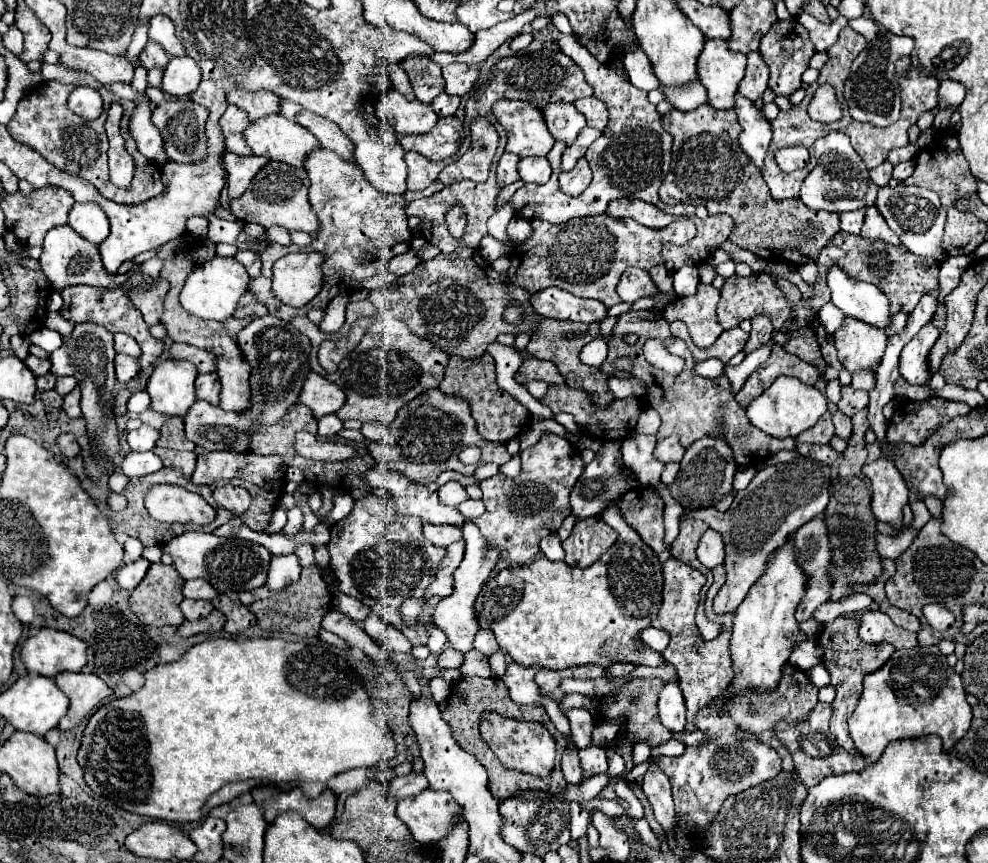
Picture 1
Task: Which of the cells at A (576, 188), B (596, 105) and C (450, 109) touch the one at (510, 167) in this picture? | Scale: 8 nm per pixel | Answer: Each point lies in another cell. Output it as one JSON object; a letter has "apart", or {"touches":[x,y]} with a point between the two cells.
{"A":"apart","B":"apart","C":"apart"}

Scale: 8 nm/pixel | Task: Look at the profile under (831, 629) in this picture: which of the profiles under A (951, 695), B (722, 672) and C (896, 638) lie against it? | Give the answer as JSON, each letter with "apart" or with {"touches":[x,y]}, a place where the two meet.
{"A":{"touches":[859,699]},"B":"apart","C":{"touches":[872,643]}}

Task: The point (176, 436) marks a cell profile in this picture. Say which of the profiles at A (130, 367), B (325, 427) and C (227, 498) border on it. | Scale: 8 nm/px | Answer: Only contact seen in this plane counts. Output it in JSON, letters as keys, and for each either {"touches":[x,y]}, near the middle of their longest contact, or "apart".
{"A":"apart","B":"apart","C":"apart"}

